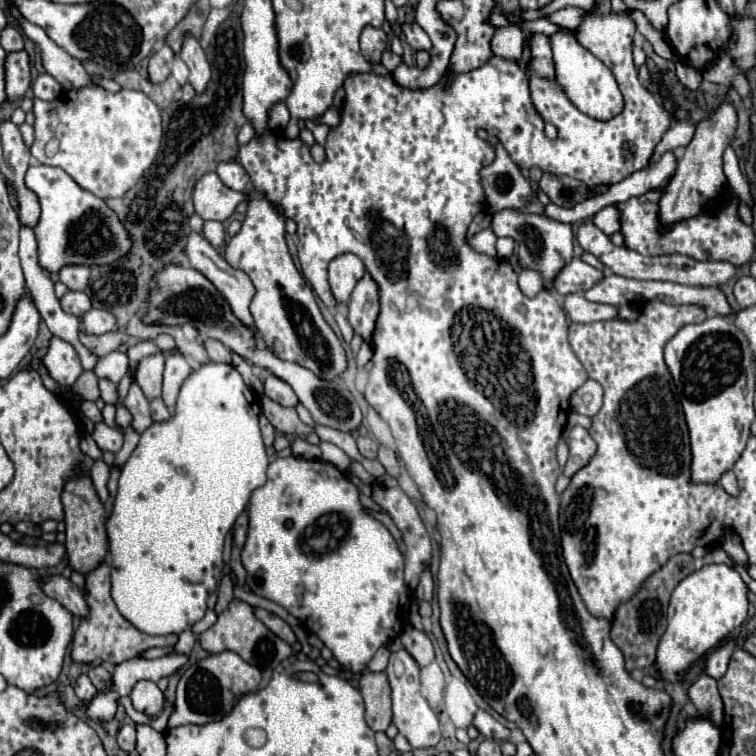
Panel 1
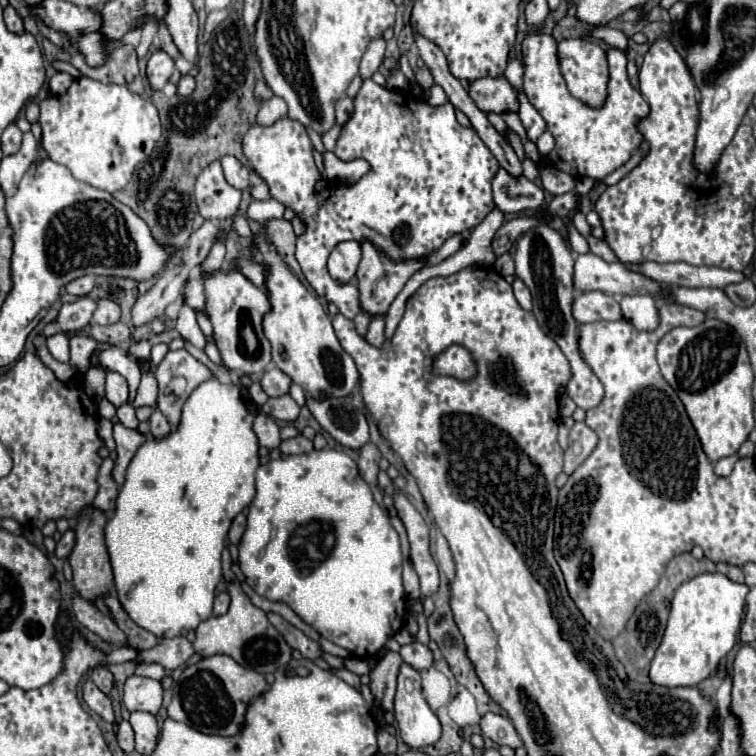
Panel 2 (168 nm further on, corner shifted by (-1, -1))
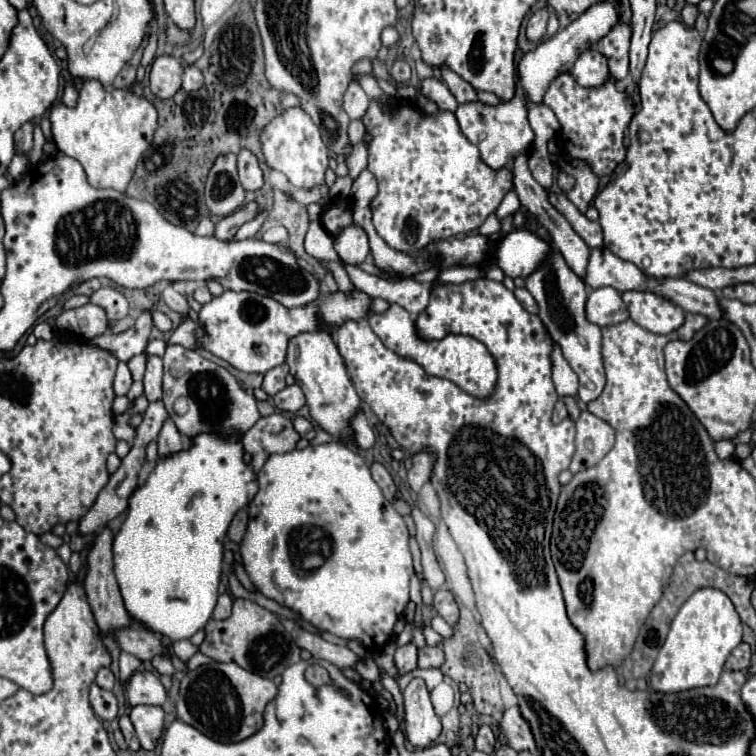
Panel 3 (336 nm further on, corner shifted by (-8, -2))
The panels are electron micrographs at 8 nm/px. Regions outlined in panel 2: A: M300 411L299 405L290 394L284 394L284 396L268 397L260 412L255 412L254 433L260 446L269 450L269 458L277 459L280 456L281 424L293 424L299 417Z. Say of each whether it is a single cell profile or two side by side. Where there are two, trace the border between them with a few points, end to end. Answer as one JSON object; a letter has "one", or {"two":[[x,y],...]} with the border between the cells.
{"A":{"two":[[260,412],[271,415],[280,424]]}}

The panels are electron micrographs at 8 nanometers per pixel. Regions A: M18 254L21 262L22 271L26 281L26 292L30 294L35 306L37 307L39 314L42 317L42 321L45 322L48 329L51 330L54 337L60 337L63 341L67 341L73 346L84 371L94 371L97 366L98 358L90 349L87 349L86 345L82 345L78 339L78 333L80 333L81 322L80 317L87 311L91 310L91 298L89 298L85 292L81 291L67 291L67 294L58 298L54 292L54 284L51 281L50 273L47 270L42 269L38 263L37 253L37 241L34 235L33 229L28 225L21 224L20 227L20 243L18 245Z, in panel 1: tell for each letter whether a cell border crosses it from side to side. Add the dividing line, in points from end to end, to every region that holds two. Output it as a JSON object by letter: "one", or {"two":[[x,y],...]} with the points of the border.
{"A":{"two":[[60,298],[60,306],[67,313],[74,314],[79,318]]}}

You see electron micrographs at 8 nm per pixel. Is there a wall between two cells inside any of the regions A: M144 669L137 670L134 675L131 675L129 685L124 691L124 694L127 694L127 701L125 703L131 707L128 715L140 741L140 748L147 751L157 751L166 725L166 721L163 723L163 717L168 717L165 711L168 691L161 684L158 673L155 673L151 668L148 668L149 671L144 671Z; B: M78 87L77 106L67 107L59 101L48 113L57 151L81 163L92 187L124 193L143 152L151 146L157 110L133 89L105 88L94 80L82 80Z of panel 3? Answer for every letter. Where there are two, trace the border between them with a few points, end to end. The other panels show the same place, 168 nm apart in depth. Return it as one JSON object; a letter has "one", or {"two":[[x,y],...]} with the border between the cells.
{"A":{"two":[[131,707],[135,704],[157,704],[164,707]]},"B":"one"}

